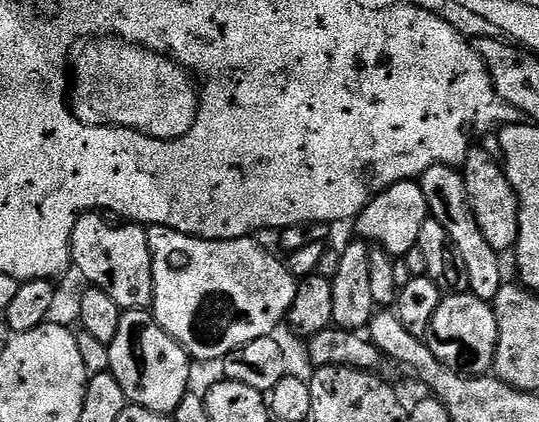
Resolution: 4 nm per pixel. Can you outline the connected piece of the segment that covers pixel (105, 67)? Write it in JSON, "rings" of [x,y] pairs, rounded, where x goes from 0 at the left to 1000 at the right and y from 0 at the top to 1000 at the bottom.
{"rings":[[[254,100],[167,114],[160,140],[148,147],[141,218],[147,246],[137,273],[163,296],[228,299],[280,310],[289,325],[323,325],[334,310],[330,282],[349,282],[353,268],[367,261],[367,216],[354,171],[314,133],[278,121]]]}

